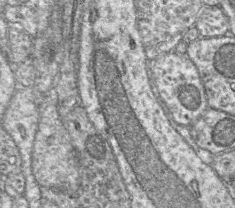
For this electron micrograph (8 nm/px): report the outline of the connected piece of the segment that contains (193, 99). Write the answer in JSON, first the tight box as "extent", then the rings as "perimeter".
{"extent":[152,51,208,127],"perimeter":[[[173,51],[160,55],[152,63],[153,77],[159,94],[174,121],[180,125],[190,127],[208,108],[205,89],[198,69],[188,56]]]}

